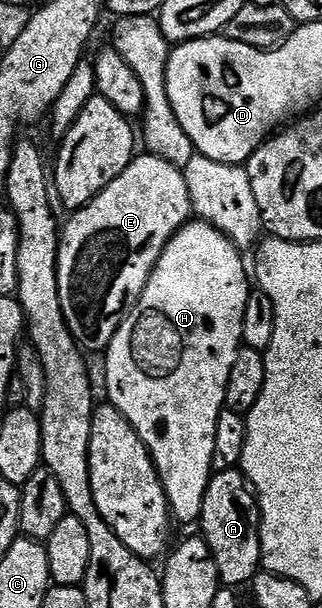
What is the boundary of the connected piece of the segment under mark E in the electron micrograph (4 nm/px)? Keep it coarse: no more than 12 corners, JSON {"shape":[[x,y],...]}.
{"shape":[[139,153],[58,243],[64,320],[105,351],[192,218]]}

